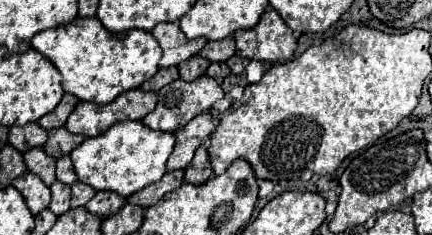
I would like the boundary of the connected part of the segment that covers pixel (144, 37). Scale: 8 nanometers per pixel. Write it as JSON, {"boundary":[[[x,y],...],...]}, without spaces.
{"boundary":[[[81,17],[57,29],[41,31],[33,37],[31,45],[57,67],[61,73],[61,85],[67,93],[93,103],[111,103],[121,93],[137,89],[157,73],[161,59],[161,47],[151,33],[139,29],[111,33],[99,19]]]}

